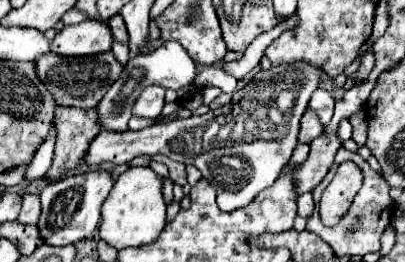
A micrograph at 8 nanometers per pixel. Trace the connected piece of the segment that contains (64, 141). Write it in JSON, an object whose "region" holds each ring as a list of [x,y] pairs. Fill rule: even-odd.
{"region":[[[56,107],[56,151],[50,171],[46,173],[48,181],[54,181],[62,173],[78,167],[90,145],[90,141],[100,133],[102,125],[94,109],[72,109]]]}

